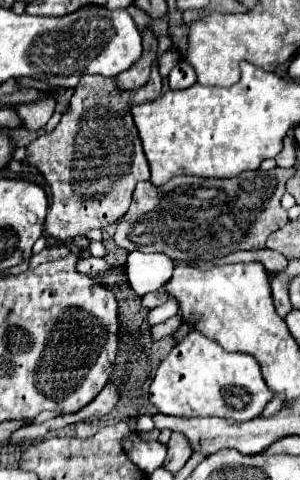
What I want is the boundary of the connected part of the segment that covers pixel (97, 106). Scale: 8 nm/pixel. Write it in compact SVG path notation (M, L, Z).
M169 32L159 34L159 48L157 48L157 58L151 66L151 76L149 82L137 90L121 90L117 88L115 78L103 78L103 76L89 76L85 74L81 82L77 84L71 104L67 112L61 116L61 122L53 132L37 136L25 150L27 156L23 164L37 168L49 188L51 188L51 208L47 212L45 220L45 234L55 236L59 240L65 240L69 236L85 236L93 228L105 228L113 222L117 222L129 208L131 204L131 194L135 190L135 184L141 180L149 180L149 162L143 154L141 148L141 138L137 134L137 128L131 118L131 104L133 102L145 102L145 100L155 100L161 94L161 76L159 76L159 58L173 50L173 42Z

